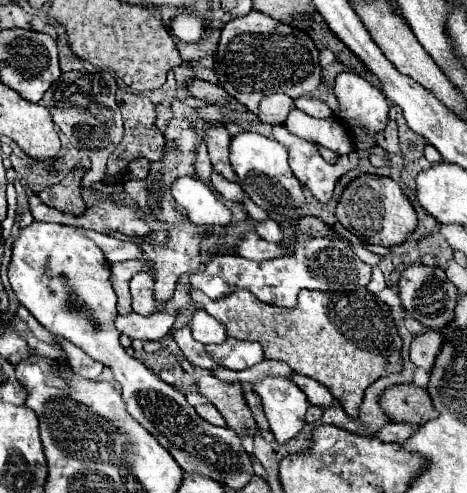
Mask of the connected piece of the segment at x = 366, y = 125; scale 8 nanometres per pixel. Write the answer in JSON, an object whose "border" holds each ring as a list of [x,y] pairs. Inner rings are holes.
{"border":[[[340,72],[336,76],[336,84],[334,84],[334,94],[338,98],[338,118],[346,128],[360,128],[362,132],[352,132],[354,144],[358,150],[370,150],[376,146],[376,134],[380,134],[386,124],[388,124],[388,110],[390,104],[384,96],[384,92],[378,86],[372,86],[368,80],[364,80],[362,76],[358,76],[356,72]]]}

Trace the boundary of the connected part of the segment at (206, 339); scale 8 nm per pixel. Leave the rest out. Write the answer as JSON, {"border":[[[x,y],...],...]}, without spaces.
{"border":[[[196,310],[192,318],[192,336],[202,344],[220,344],[226,338],[224,326],[206,310]]]}

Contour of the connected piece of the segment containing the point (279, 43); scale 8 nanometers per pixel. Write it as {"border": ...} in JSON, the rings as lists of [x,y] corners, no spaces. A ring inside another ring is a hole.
{"border":[[[256,10],[248,16],[232,18],[222,28],[212,70],[218,76],[218,84],[254,114],[260,112],[258,104],[268,94],[282,92],[290,98],[298,98],[310,94],[322,82],[318,48],[312,38],[306,38],[302,30],[262,16]]]}

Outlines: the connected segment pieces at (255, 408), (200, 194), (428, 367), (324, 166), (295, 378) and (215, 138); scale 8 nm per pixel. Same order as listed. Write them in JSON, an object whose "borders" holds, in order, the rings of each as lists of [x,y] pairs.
{"borders":[[[[252,390],[244,392],[244,396],[246,396],[246,402],[248,402],[248,406],[250,406],[252,414],[254,414],[254,420],[256,420],[256,424],[258,424],[258,428],[260,428],[262,432],[270,430],[270,428],[268,428],[268,420],[266,420],[266,416],[264,416],[264,408],[262,408],[260,396],[258,396],[256,392],[252,392]]],[[[190,176],[176,178],[172,184],[172,196],[178,204],[182,204],[188,210],[188,218],[194,224],[202,226],[228,226],[230,224],[230,210],[216,200],[216,196],[210,192],[210,188],[194,180]]],[[[426,332],[414,338],[412,348],[410,348],[410,360],[418,366],[424,368],[426,372],[432,372],[434,360],[438,352],[442,350],[442,336],[438,332]]],[[[280,124],[280,126],[274,126],[274,128],[272,128],[272,138],[274,138],[276,142],[280,142],[280,144],[288,150],[288,162],[290,162],[292,172],[300,178],[300,182],[302,182],[306,188],[310,188],[310,192],[312,192],[312,194],[316,194],[316,198],[318,198],[318,200],[330,200],[330,196],[332,196],[332,192],[334,192],[336,182],[338,182],[338,180],[340,180],[346,172],[354,170],[354,168],[358,166],[358,162],[360,162],[358,152],[350,152],[350,154],[340,156],[336,164],[328,164],[328,162],[324,162],[324,158],[318,154],[318,146],[316,146],[316,144],[296,138],[294,134],[290,134],[290,132],[286,130],[286,126],[284,126],[284,124]]],[[[292,374],[292,382],[306,394],[306,398],[310,400],[310,404],[314,404],[314,406],[330,406],[334,402],[332,394],[322,384],[318,384],[312,378]]],[[[204,126],[204,134],[202,134],[206,146],[208,146],[208,154],[210,154],[210,162],[212,166],[218,170],[218,174],[222,174],[226,180],[234,182],[236,174],[228,162],[228,146],[230,146],[230,134],[226,132],[224,126]]]]}

